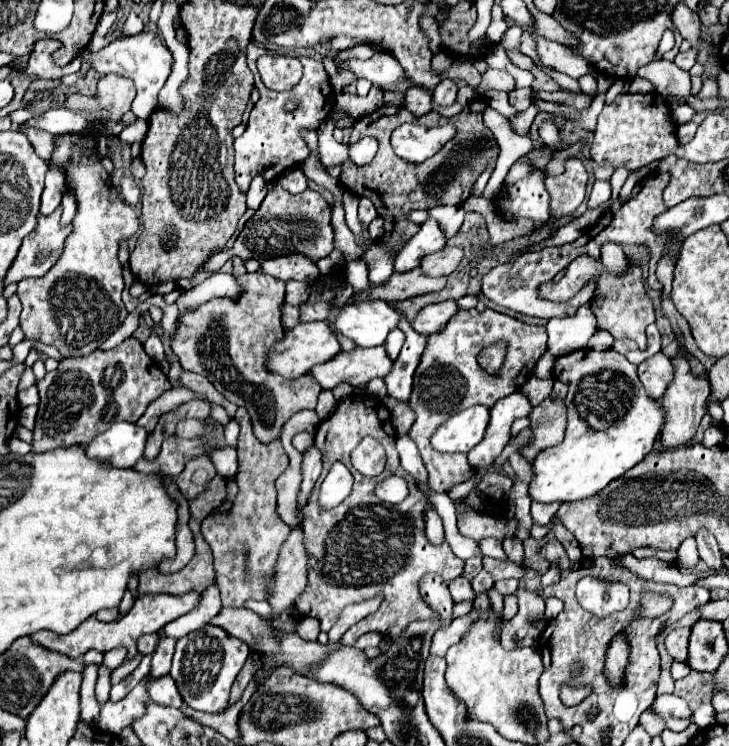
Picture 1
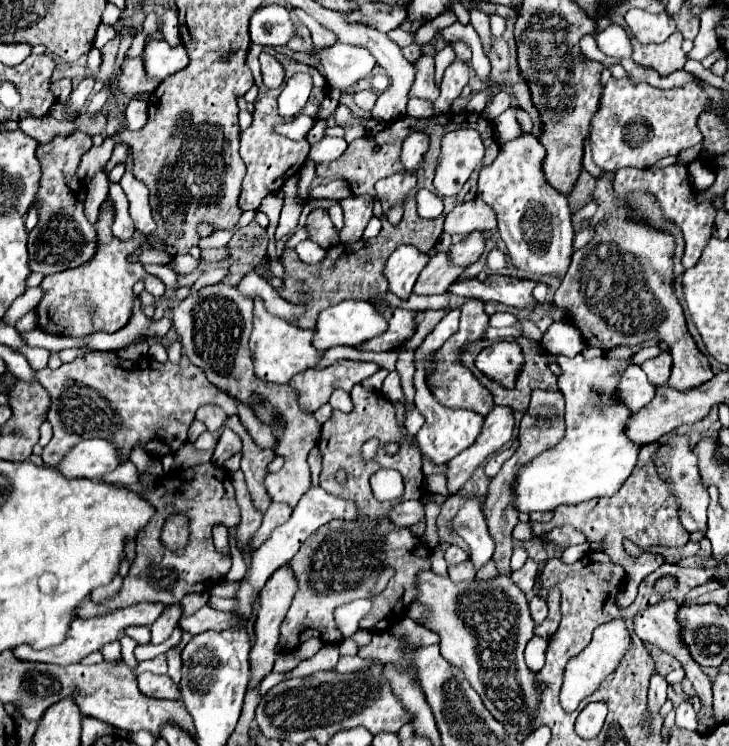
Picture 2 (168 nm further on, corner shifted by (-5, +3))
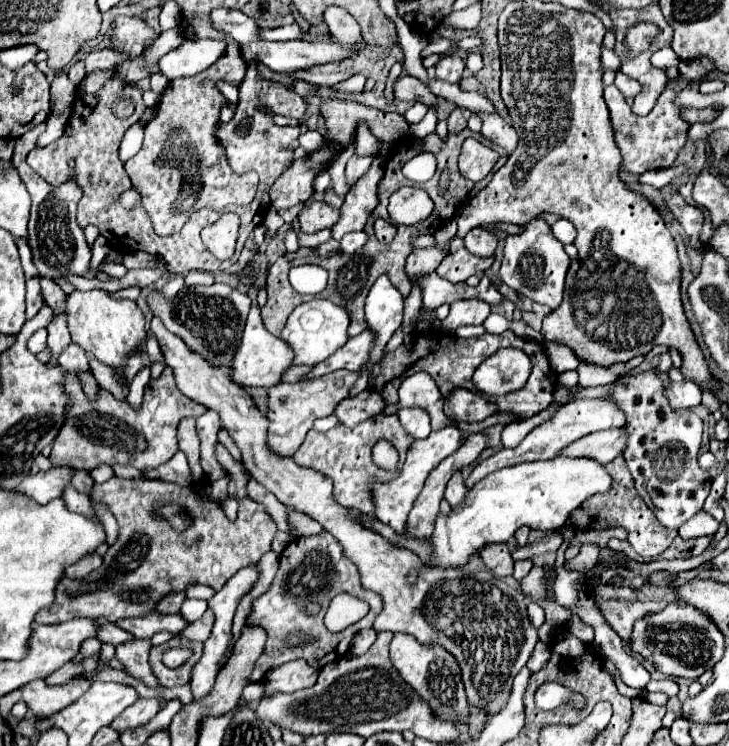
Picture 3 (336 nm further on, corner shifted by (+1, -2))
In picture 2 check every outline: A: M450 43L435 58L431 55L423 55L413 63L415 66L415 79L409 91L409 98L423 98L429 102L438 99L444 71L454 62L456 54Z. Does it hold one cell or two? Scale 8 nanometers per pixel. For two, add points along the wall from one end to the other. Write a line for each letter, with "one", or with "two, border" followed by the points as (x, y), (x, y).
A: two, border (434, 58), (433, 78), (434, 83), (438, 87)

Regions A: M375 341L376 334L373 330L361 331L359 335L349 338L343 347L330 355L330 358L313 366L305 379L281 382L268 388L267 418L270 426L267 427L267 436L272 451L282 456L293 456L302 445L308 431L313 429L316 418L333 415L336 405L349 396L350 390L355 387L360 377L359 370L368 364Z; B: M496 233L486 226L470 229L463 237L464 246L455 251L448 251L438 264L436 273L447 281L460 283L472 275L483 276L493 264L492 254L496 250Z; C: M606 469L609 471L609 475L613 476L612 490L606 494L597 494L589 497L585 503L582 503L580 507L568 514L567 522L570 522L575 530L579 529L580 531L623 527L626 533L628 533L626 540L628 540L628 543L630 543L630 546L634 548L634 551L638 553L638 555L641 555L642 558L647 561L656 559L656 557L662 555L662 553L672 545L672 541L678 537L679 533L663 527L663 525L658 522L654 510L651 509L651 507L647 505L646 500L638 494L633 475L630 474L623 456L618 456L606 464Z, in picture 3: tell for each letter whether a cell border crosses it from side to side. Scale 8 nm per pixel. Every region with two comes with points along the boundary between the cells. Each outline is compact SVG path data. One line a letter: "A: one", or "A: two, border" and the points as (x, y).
A: two, border (358, 371), (337, 368), (319, 376), (305, 379)
B: two, border (462, 246), (476, 256), (491, 256)
C: one

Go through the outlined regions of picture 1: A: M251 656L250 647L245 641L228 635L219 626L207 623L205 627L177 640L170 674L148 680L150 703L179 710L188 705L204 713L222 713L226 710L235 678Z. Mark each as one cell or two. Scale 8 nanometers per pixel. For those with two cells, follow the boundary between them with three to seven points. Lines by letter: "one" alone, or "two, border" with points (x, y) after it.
A: two, border (170, 673), (178, 693), (185, 704)

